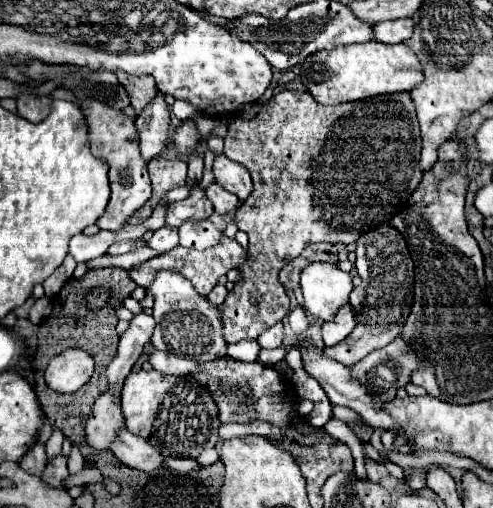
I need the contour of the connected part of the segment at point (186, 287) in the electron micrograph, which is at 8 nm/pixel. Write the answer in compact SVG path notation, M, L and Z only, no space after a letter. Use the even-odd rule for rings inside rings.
M158 271L154 281L146 287L154 297L154 319L156 329L152 335L152 345L180 357L190 357L196 361L210 361L214 357L224 357L228 343L224 339L224 323L220 307L210 303L208 297L196 293L194 285L174 271Z

